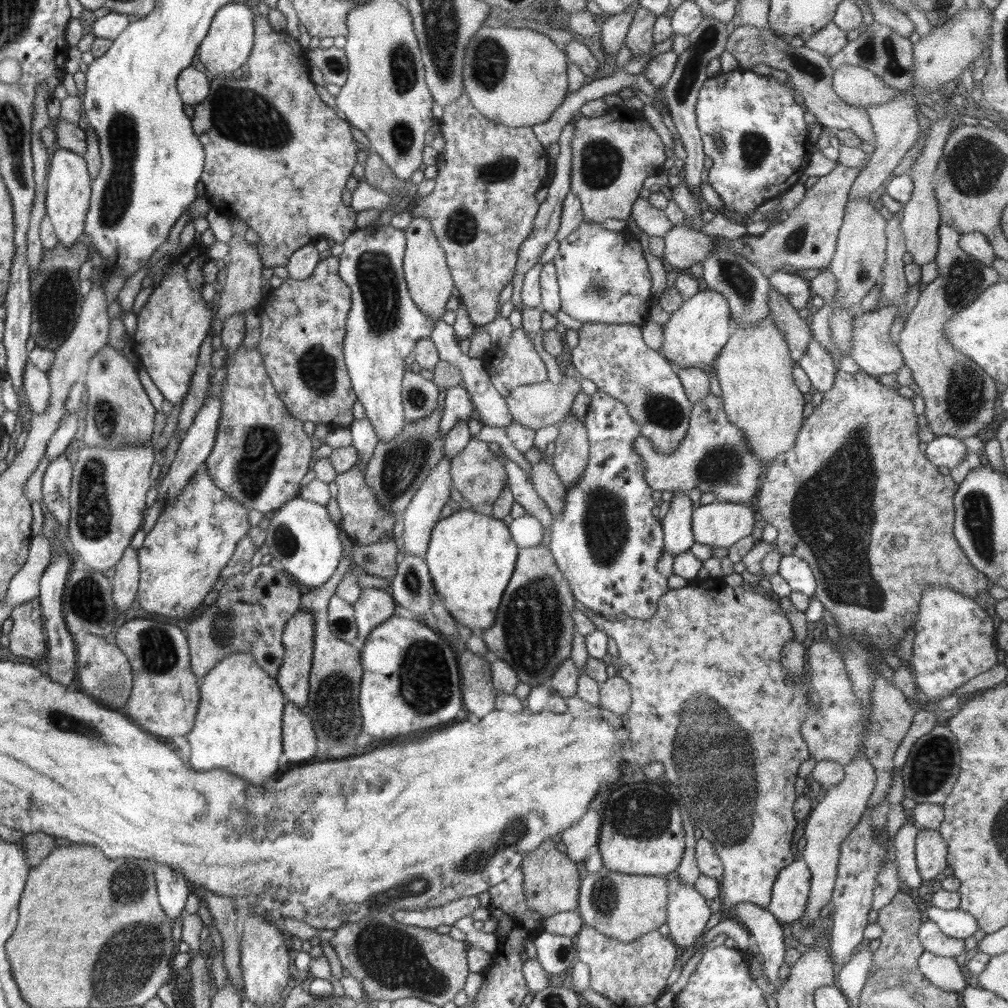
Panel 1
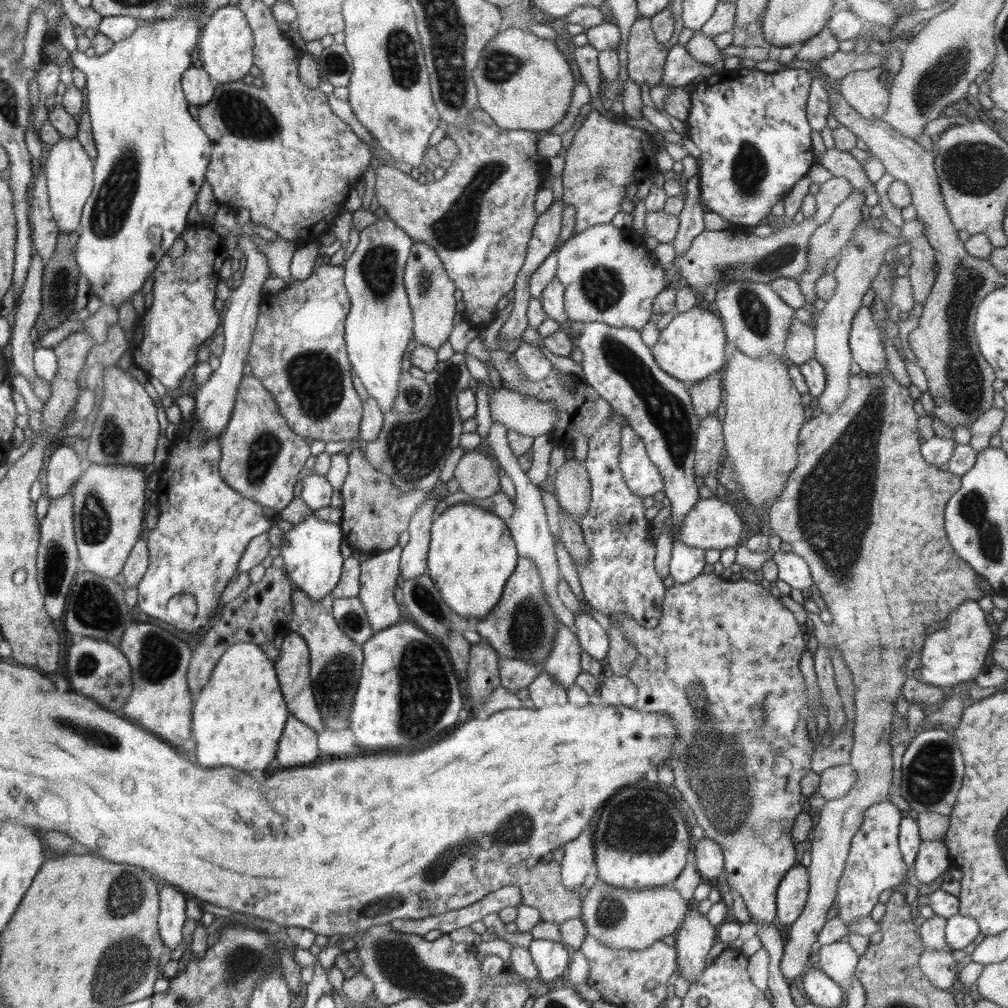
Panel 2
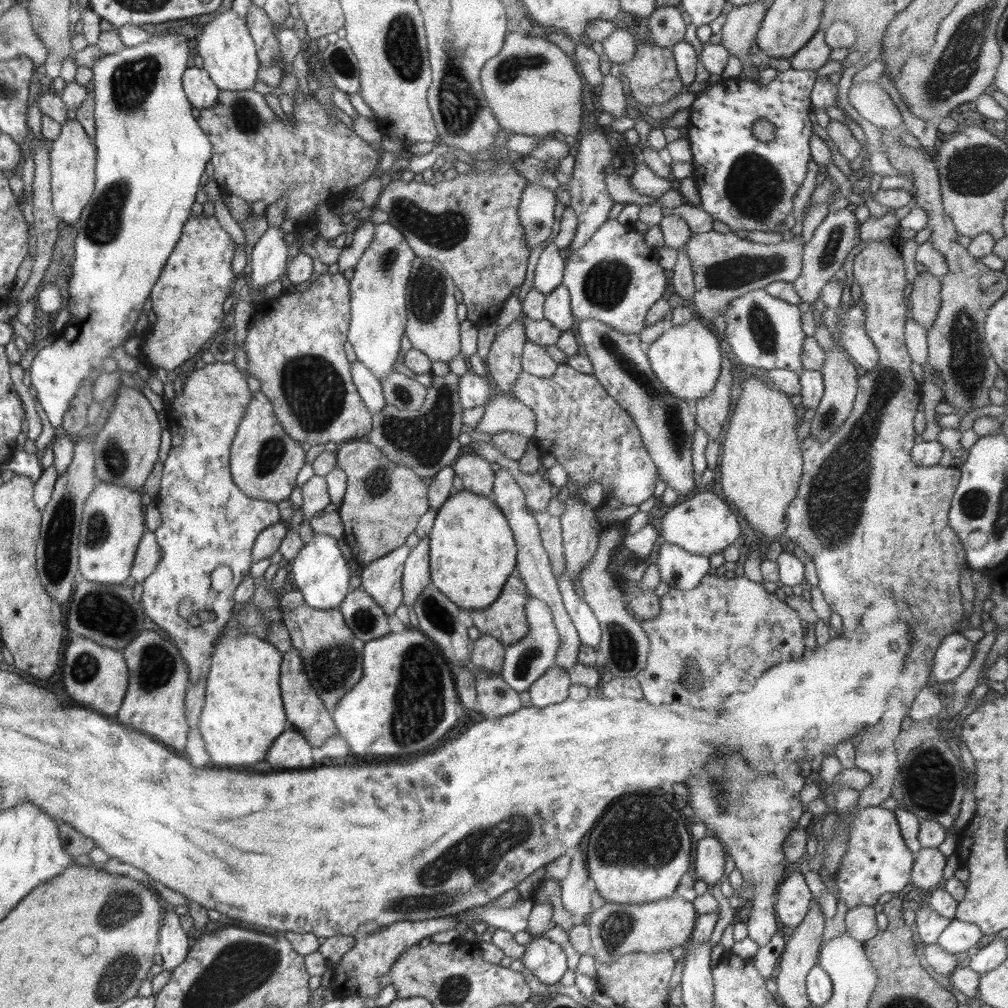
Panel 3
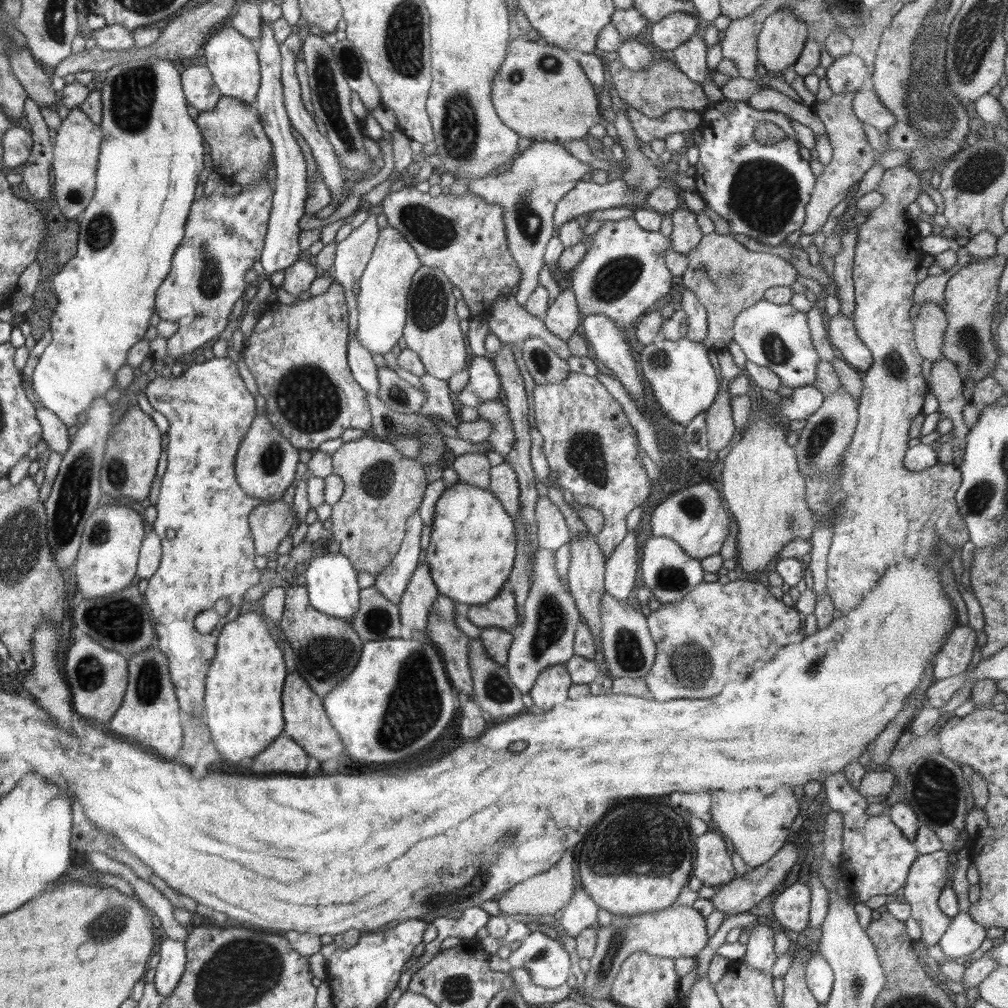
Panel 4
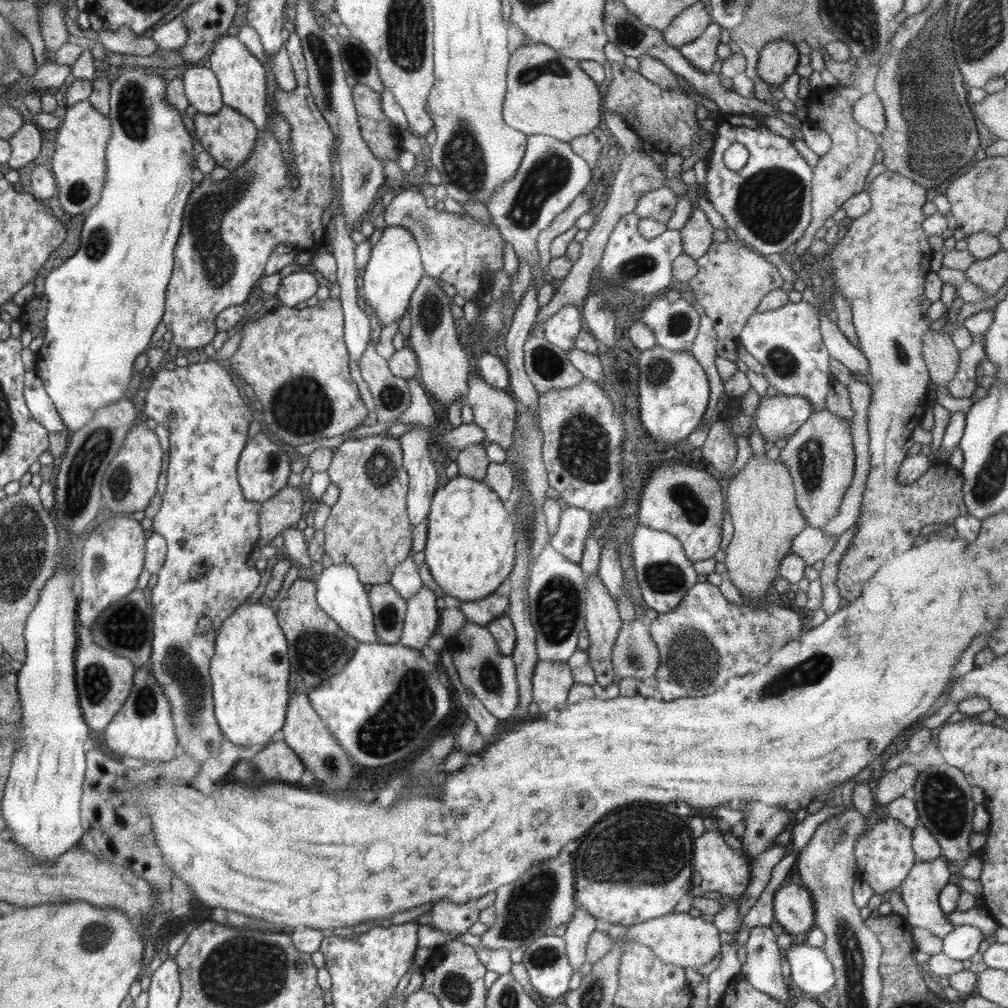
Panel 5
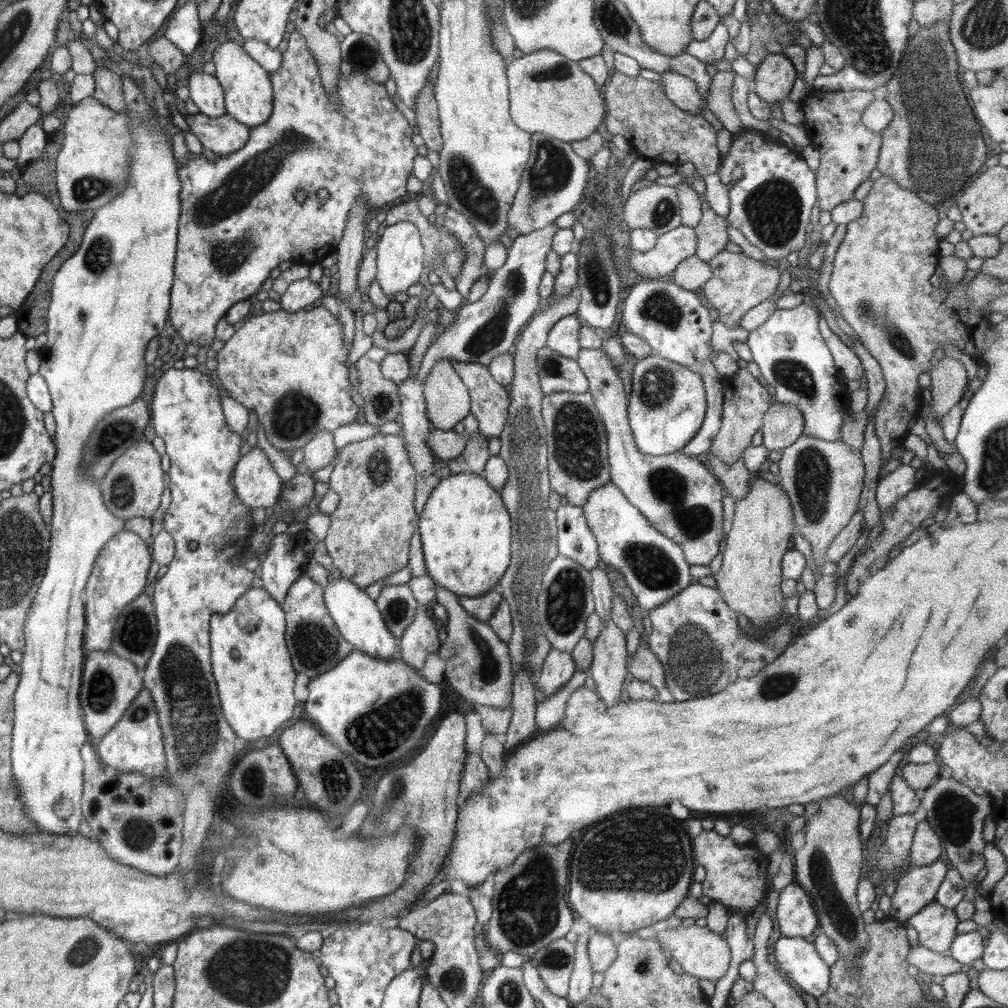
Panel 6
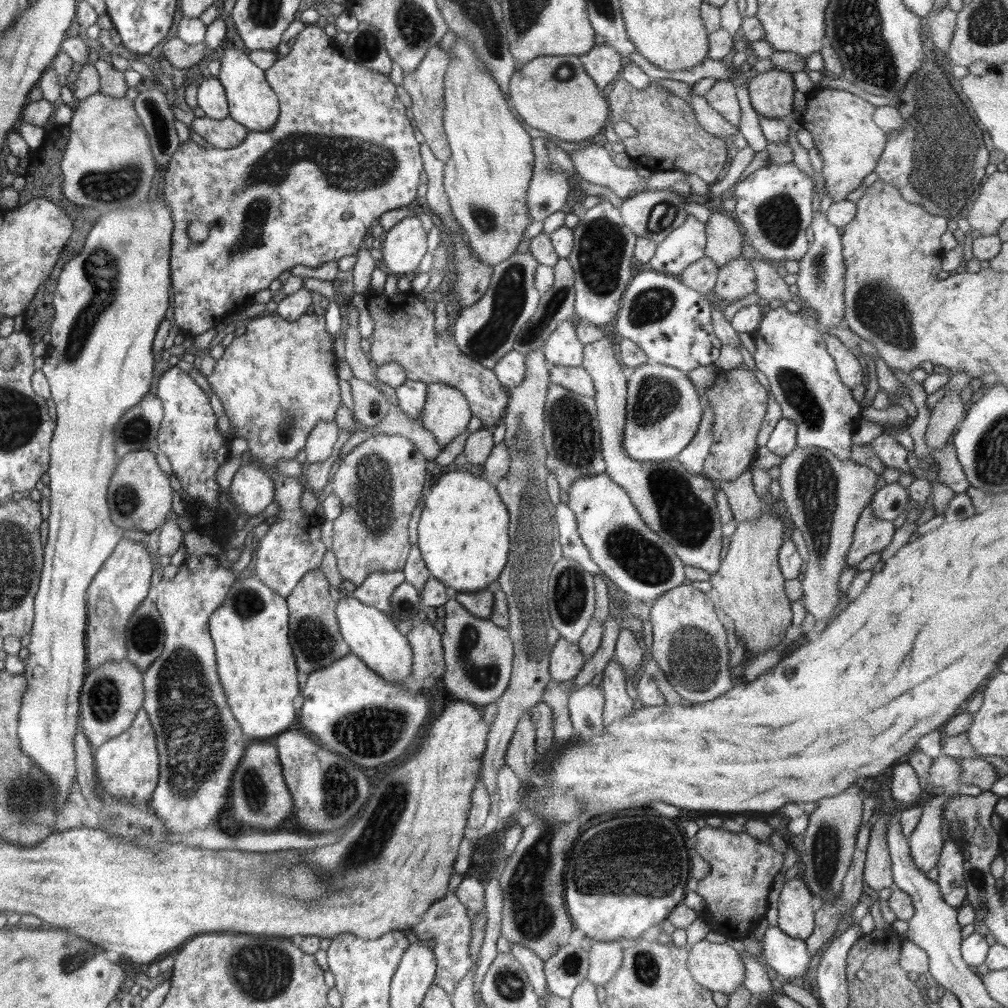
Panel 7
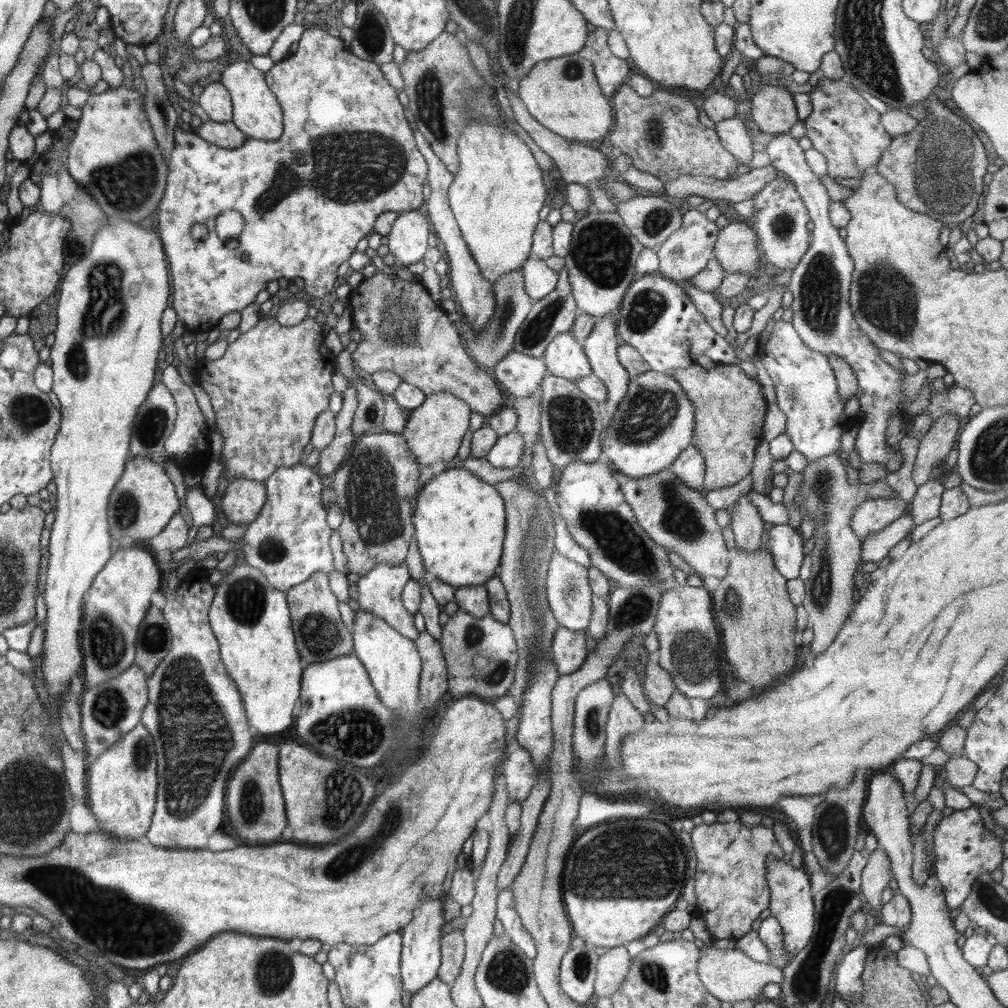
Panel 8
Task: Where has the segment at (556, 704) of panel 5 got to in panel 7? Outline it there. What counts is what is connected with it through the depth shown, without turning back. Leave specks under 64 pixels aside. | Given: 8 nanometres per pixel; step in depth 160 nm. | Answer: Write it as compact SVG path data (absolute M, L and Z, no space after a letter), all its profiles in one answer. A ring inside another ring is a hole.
M560 638L550 654L548 668L550 676L560 682L572 681L582 671L585 660L586 657L580 652L577 644L571 644Z

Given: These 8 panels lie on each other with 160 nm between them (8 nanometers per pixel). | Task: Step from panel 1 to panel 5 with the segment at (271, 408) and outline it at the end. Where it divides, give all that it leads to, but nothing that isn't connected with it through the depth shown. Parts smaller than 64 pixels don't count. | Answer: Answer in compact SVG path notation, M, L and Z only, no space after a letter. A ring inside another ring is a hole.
M264 429L245 444L237 462L237 479L244 498L252 502L262 503L272 498L281 488L288 485L290 459L283 444L273 439Z

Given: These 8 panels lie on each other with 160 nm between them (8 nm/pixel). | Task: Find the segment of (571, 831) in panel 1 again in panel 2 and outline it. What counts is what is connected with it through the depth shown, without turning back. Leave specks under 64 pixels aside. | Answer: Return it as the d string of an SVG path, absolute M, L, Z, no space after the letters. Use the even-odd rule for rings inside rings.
M584 829L576 838L564 846L565 853L561 862L561 879L566 888L584 891L583 882L588 873L594 872L595 856L590 830Z

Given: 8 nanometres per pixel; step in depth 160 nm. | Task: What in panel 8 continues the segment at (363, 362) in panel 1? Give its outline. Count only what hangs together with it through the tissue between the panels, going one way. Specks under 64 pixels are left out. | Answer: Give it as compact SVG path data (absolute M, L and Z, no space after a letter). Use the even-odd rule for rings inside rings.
M419 211L403 212L394 222L388 237L389 252L395 256L396 265L408 266L418 262L429 249L428 238L430 238L429 220Z

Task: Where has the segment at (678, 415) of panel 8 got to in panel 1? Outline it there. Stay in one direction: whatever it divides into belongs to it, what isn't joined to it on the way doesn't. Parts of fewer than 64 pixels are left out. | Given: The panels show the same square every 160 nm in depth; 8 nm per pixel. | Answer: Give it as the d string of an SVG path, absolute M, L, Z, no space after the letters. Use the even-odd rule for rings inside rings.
M701 285L698 293L683 301L663 326L663 343L659 353L671 363L675 362L677 365L674 367L714 365L720 351L737 327L724 295Z

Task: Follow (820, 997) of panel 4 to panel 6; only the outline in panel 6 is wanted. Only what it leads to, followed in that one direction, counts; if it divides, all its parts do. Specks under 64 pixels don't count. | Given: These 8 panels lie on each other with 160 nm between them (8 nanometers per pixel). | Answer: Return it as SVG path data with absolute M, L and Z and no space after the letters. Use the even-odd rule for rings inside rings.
M780 936L771 946L771 949L771 958L777 964L776 967L778 970L801 992L812 994L816 999L826 994L829 987L831 970L822 958L820 958L812 942L802 937L788 938Z

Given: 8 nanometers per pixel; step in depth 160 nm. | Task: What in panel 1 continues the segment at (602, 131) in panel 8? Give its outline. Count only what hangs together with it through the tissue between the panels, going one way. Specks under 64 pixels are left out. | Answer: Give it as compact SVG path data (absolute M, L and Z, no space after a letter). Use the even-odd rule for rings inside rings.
M532 24L526 26L500 26L490 28L483 25L478 34L470 40L466 52L466 64L463 64L464 92L470 102L485 117L506 126L534 126L546 122L552 113L562 104L568 93L567 54L548 35L535 30Z

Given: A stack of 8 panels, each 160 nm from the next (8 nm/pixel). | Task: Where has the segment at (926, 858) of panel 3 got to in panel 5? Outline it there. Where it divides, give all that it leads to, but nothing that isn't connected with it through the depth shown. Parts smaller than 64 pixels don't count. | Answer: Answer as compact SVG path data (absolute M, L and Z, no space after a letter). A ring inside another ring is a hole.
M942 856L930 861L916 861L898 890L908 912L906 919L909 924L916 928L929 930L934 936L941 939L946 938L955 929L955 925L947 919L948 916L939 906L940 891L948 884L951 877L948 866L948 860Z

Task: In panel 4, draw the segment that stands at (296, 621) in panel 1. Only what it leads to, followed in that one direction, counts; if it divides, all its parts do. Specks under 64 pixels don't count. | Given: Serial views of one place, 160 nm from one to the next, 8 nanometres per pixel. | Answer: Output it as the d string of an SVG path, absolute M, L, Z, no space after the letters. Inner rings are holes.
M295 670L285 678L281 700L285 720L282 734L288 735L296 744L299 744L309 758L316 758L325 764L345 751L339 734L326 714L323 699L310 689L298 671Z

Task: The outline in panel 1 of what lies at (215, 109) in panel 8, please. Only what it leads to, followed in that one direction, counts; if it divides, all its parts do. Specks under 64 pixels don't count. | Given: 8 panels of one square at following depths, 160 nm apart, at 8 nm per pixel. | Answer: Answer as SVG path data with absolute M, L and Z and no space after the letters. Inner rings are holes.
M190 66L178 75L176 84L182 102L190 106L198 104L209 95L211 77Z

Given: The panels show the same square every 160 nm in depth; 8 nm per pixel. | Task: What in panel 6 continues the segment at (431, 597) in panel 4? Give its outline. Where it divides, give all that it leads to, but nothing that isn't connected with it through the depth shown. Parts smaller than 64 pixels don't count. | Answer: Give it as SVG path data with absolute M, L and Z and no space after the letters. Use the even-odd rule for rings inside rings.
M419 605L414 620L404 630L400 640L399 657L406 665L421 671L426 657L432 653L439 653L440 640L438 630L432 619L432 613L426 609L426 605Z

